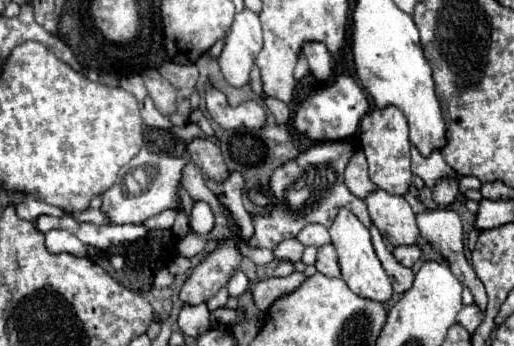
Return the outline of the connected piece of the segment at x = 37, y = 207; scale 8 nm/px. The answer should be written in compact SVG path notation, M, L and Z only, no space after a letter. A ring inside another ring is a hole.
M27 194L19 204L17 204L17 214L23 218L23 220L29 220L33 222L37 216L41 214L49 214L49 216L63 216L65 212L57 206L51 206L47 202L41 202L37 198L33 198L31 194Z

